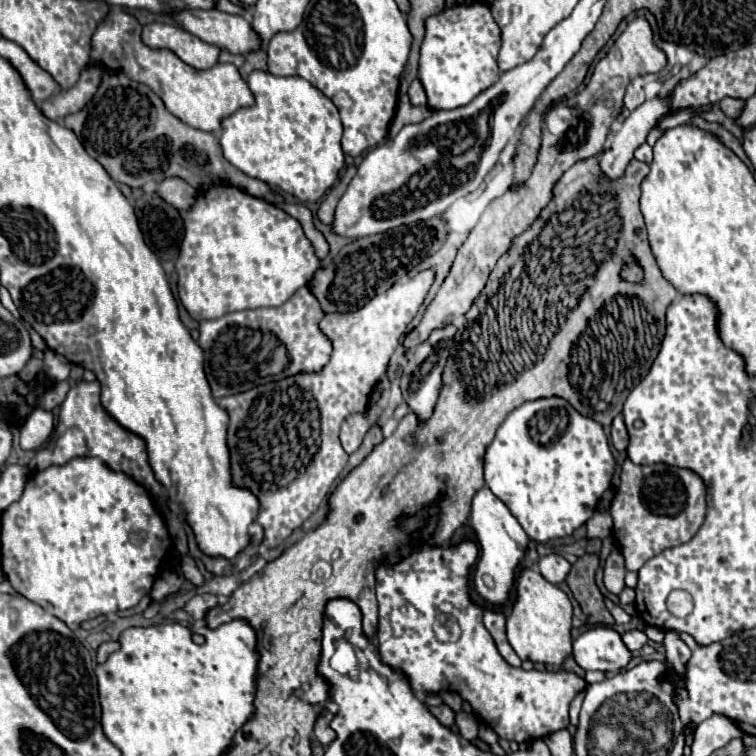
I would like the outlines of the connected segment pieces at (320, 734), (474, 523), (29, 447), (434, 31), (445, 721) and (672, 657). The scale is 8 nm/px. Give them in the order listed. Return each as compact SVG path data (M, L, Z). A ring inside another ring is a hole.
M326 711L326 713L324 713L324 715L320 715L320 717L318 717L318 721L316 721L314 735L316 735L316 739L318 739L322 745L330 745L330 743L336 739L336 733L334 733L334 731L332 731L332 727L330 727L332 717L334 717L334 713Z
M482 487L474 495L468 523L480 545L480 557L478 557L478 563L472 573L472 585L486 603L490 603L494 607L502 607L510 599L510 591L512 591L514 579L516 579L516 569L526 555L530 539L526 541L526 533L520 527L518 519L488 487Z
M34 409L28 419L20 425L20 447L26 451L36 451L44 445L44 441L50 437L54 429L52 413L44 409Z
M484 1L452 5L426 19L426 37L420 51L418 79L426 91L428 107L434 111L468 105L478 93L494 85L500 77L496 63L500 49L500 27Z
M440 705L440 707L428 707L428 711L444 725L444 727L452 727L454 725L454 711L448 705Z
M664 631L664 647L666 647L666 657L668 663L674 669L684 669L684 661L688 661L688 657L692 655L692 651L688 649L688 645L680 639L678 631Z

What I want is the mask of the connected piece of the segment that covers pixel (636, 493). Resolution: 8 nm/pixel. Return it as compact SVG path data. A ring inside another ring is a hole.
M626 459L622 465L622 485L616 491L610 515L614 519L614 537L620 545L620 553L626 559L626 569L638 571L650 557L662 553L664 549L686 543L698 533L706 517L706 483L698 473L690 469L672 467L666 463L636 465L630 459Z

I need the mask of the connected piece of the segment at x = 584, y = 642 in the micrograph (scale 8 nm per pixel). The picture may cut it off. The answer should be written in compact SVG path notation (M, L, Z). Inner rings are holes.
M592 627L574 641L574 659L582 669L618 673L632 661L632 651L612 627Z

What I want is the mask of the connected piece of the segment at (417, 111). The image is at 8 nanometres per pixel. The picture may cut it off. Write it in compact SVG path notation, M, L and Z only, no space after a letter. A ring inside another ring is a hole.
M400 95L398 97L398 107L396 107L396 115L390 123L390 129L388 129L388 137L390 139L396 136L396 133L404 127L404 125L410 125L410 123L420 123L424 121L426 117L430 117L432 111L428 107L414 107L410 105L408 101L408 95Z

